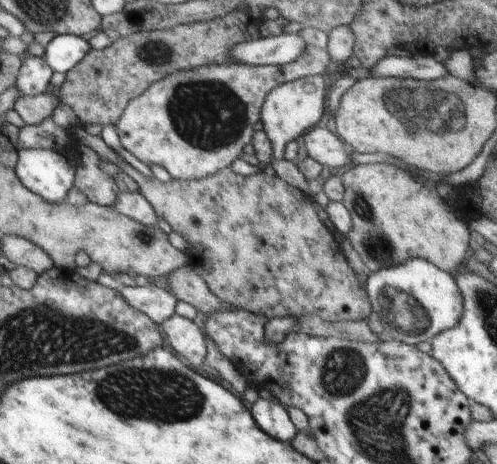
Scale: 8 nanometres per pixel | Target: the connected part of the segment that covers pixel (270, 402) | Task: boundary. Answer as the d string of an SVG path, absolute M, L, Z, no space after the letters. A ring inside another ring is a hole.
M262 394L251 409L255 422L258 426L262 426L262 430L266 430L266 434L272 438L283 443L290 443L296 436L297 428L290 420L285 407L276 399Z

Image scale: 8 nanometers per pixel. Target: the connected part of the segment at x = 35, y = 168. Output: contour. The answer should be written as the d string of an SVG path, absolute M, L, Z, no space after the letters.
M22 149L16 171L22 184L54 203L66 200L75 182L75 162L48 149Z

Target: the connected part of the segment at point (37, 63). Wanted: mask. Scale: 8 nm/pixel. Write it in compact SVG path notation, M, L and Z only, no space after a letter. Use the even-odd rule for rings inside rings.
M35 55L26 57L25 64L21 68L21 76L18 77L17 82L19 97L46 93L52 73L53 70L46 64L43 57Z

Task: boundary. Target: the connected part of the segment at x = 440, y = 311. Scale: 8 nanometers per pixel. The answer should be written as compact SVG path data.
M412 257L396 266L389 266L367 276L366 291L373 311L379 316L384 335L407 344L431 342L436 334L448 330L460 320L463 311L463 296L454 276L440 270L433 262L422 257Z

